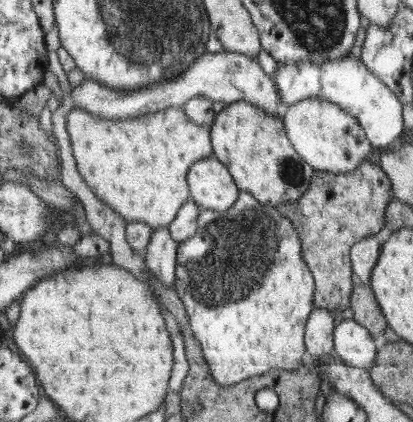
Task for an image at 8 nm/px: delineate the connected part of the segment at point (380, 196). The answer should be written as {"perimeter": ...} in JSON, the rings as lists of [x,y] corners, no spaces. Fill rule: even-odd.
{"perimeter":[[[372,157],[350,173],[314,171],[310,186],[300,199],[278,206],[281,214],[295,224],[303,240],[303,258],[316,280],[316,307],[338,314],[352,306],[355,287],[352,251],[364,238],[381,235],[386,227],[386,210],[393,199],[391,179],[379,166],[378,157]]]}

